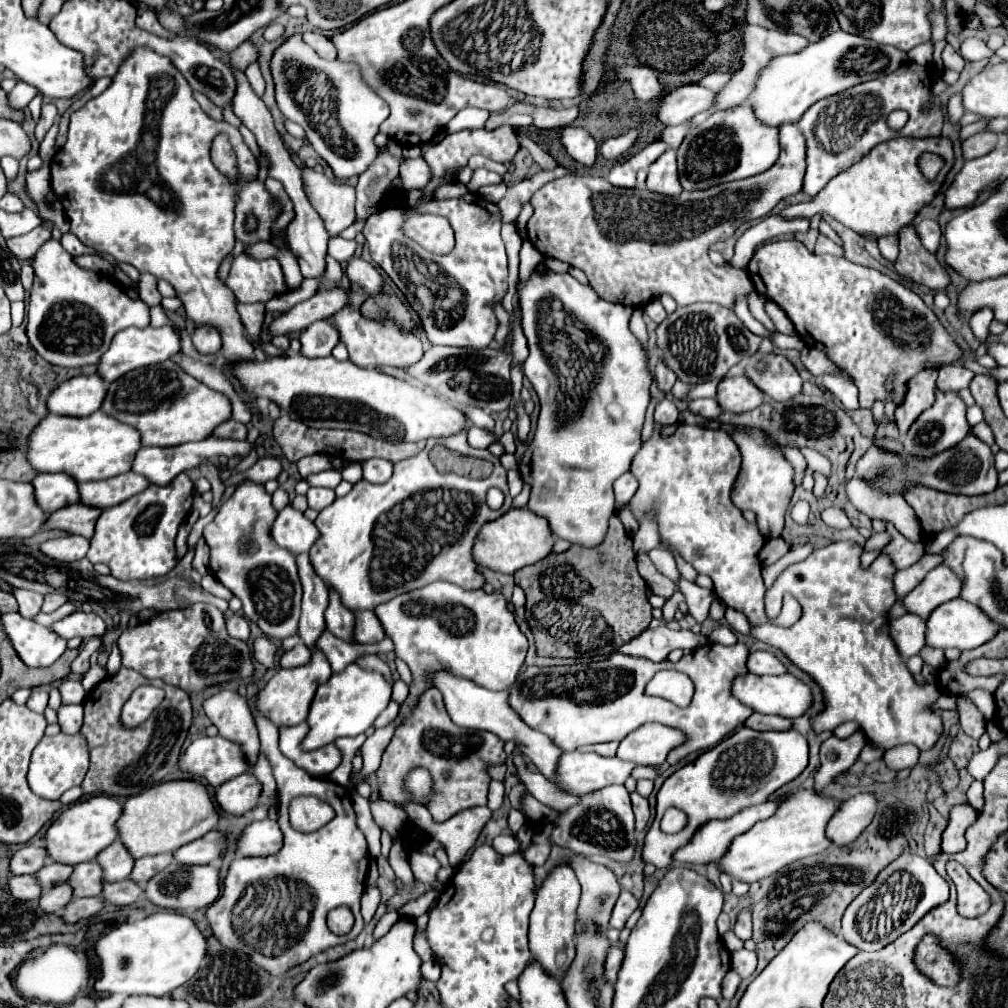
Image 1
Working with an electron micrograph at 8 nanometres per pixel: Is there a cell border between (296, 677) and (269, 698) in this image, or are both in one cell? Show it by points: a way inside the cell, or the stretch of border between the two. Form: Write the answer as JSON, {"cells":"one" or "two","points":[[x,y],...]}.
{"cells":"one","points":[[289,694]]}

